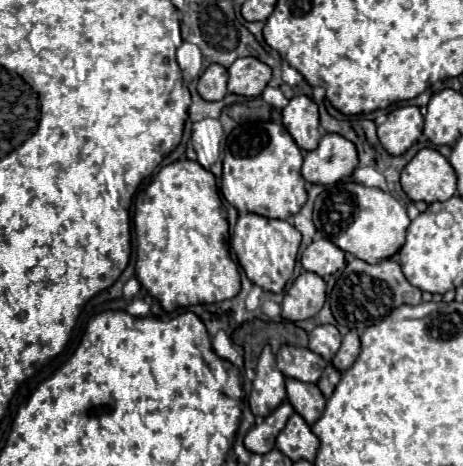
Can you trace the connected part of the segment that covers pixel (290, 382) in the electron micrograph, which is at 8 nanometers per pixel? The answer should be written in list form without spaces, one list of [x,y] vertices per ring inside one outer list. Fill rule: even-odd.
[[[287,378],[287,400],[295,408],[295,412],[305,418],[309,426],[319,420],[327,402],[317,384],[307,384],[295,378]]]

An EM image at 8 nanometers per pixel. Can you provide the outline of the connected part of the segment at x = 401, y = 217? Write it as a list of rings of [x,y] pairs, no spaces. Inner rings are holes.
[[[343,180],[327,186],[321,196],[317,196],[313,222],[315,228],[321,230],[323,238],[331,240],[341,250],[351,252],[369,264],[377,264],[399,252],[399,248],[405,244],[405,234],[411,220],[405,206],[389,192],[367,188],[353,180]]]

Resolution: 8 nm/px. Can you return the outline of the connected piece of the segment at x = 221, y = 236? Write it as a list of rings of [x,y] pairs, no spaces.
[[[177,160],[169,166],[163,166],[137,198],[133,222],[137,234],[137,278],[147,294],[157,298],[167,312],[177,310],[179,306],[221,302],[239,292],[239,270],[229,258],[229,224],[221,208],[215,176],[201,168],[201,164],[193,160]]]

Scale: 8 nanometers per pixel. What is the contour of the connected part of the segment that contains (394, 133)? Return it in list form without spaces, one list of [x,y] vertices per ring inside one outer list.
[[[401,106],[389,112],[387,120],[377,128],[383,148],[399,156],[403,154],[423,132],[423,116],[417,106]]]

